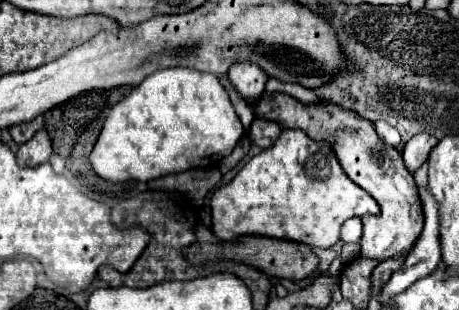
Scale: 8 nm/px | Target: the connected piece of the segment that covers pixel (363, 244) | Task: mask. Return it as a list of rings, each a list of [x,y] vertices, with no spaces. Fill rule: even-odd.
[[[274,92],[274,94],[262,94],[258,102],[254,102],[254,110],[268,120],[280,122],[284,128],[300,128],[312,138],[326,138],[334,144],[334,152],[340,160],[340,166],[348,174],[352,182],[362,186],[380,206],[380,216],[363,216],[362,238],[360,238],[360,256],[370,258],[376,262],[384,262],[388,258],[402,256],[408,252],[424,224],[422,216],[422,202],[418,198],[414,176],[406,170],[404,160],[396,148],[386,146],[374,132],[374,126],[370,126],[368,120],[360,118],[356,112],[344,110],[334,104],[322,104],[322,106],[304,106],[296,98]],[[328,130],[328,132],[326,132]],[[418,230],[418,234],[416,234]]]

